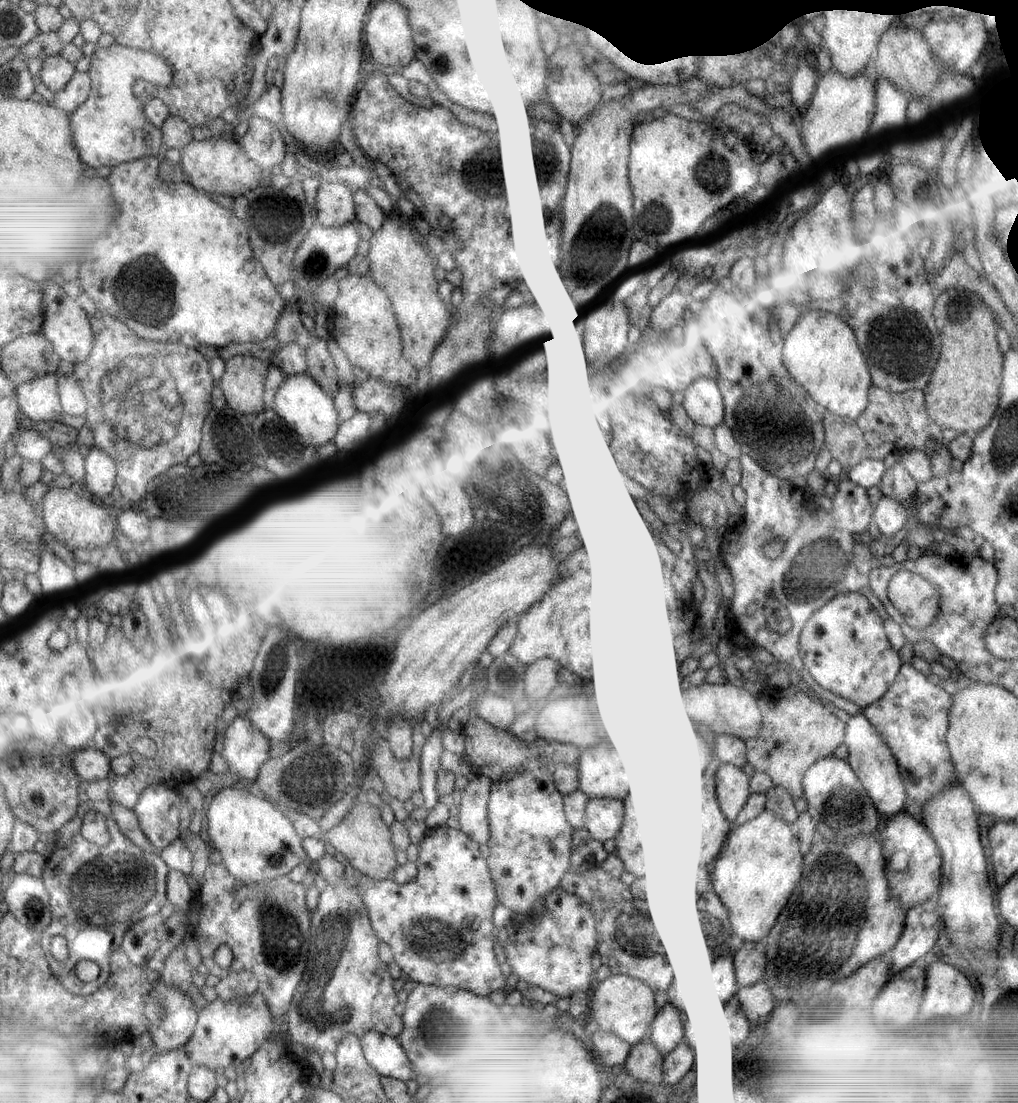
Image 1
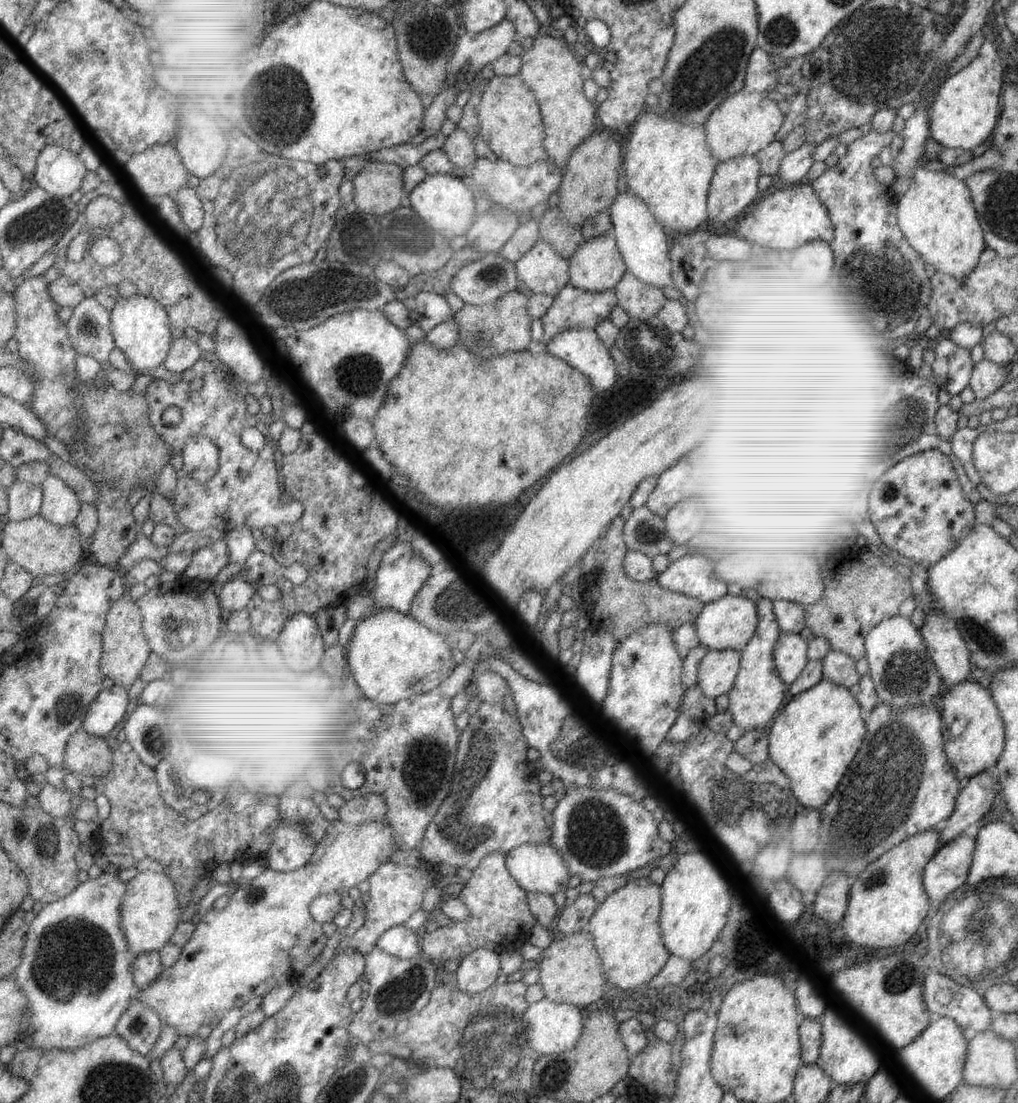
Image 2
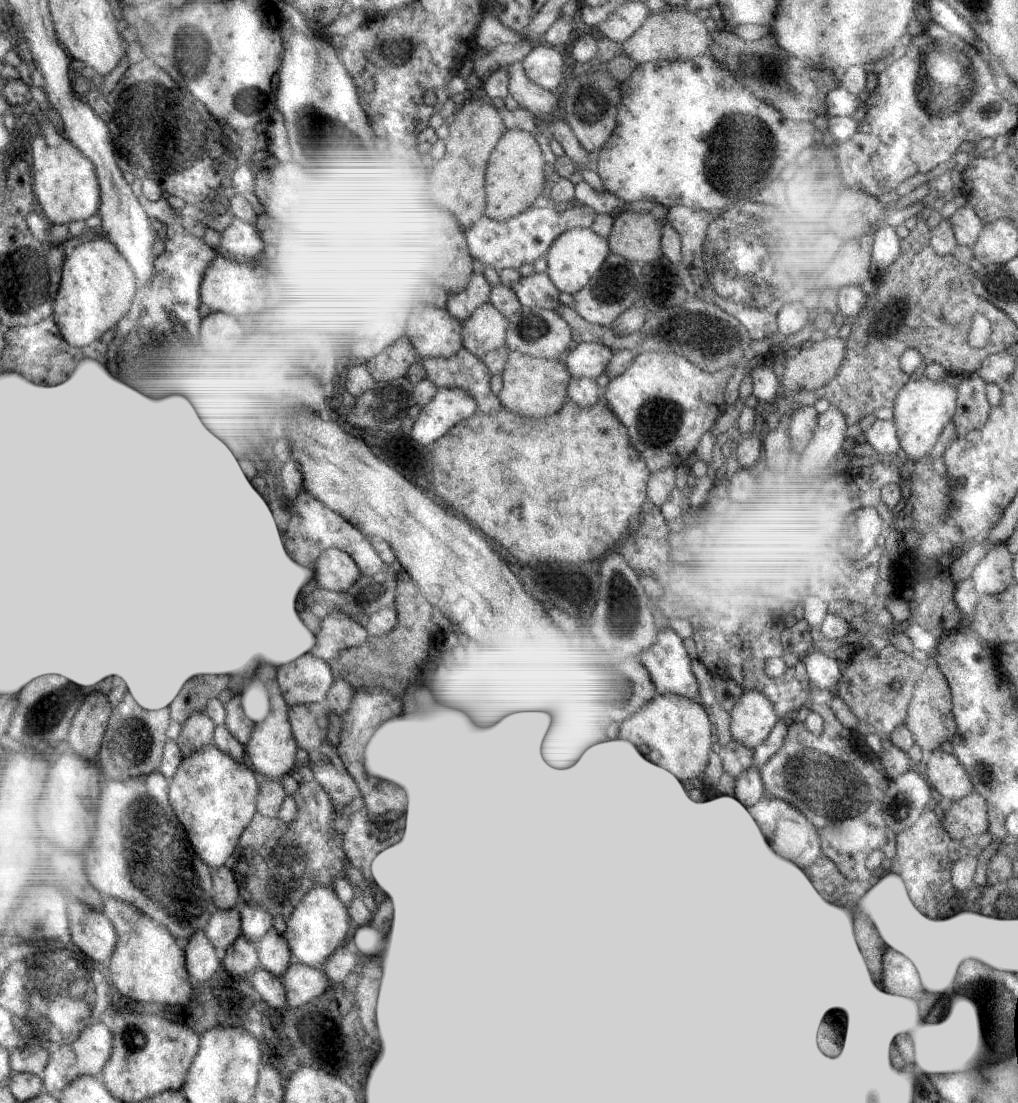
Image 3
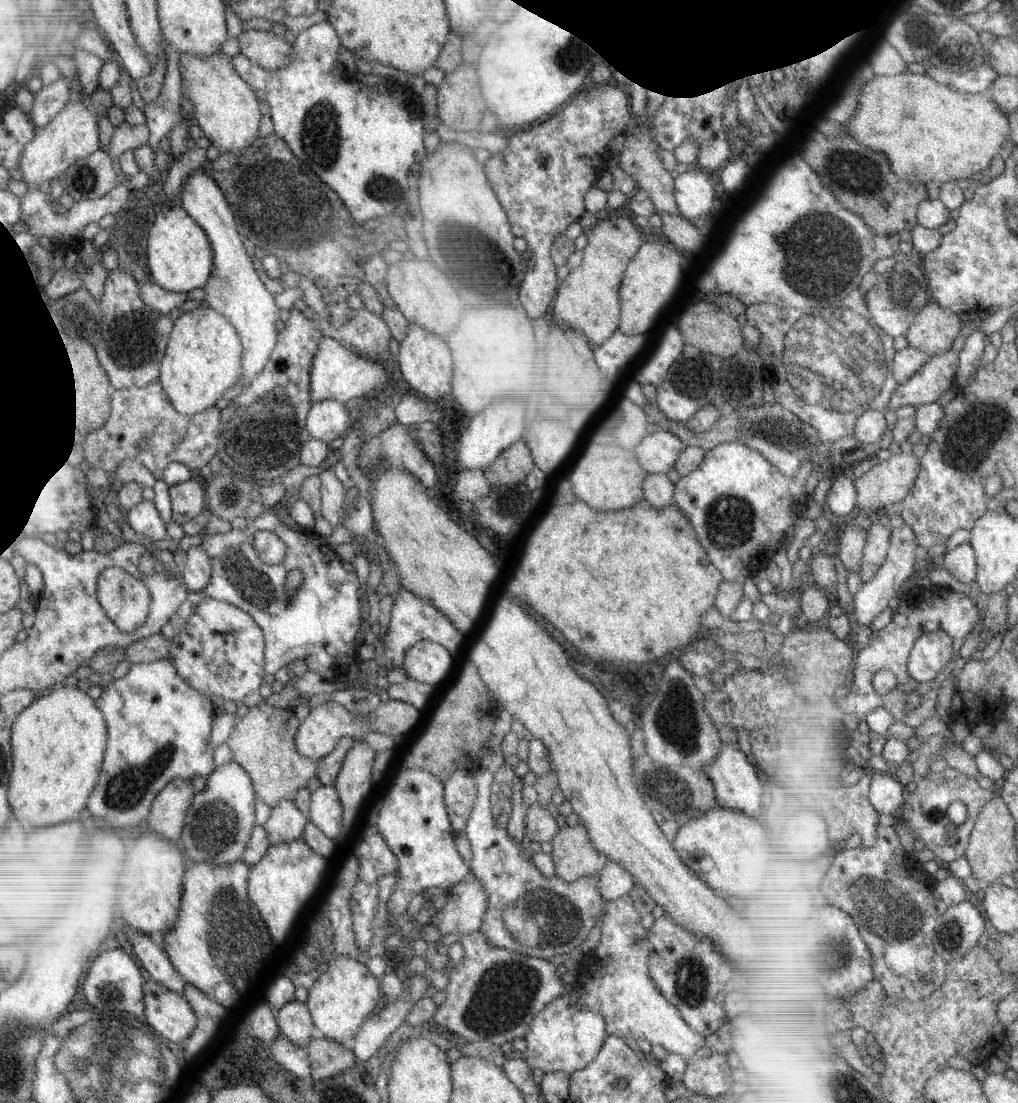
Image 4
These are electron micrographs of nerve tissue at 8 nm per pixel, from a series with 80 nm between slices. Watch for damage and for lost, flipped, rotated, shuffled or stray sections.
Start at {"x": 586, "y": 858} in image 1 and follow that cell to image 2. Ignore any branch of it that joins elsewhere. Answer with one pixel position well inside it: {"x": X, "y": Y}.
{"x": 695, "y": 711}

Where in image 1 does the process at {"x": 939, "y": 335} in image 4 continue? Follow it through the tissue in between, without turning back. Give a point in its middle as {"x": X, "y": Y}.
{"x": 30, "y": 357}

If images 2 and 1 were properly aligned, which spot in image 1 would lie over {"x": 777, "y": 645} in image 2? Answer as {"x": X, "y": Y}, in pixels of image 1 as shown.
{"x": 721, "y": 781}

